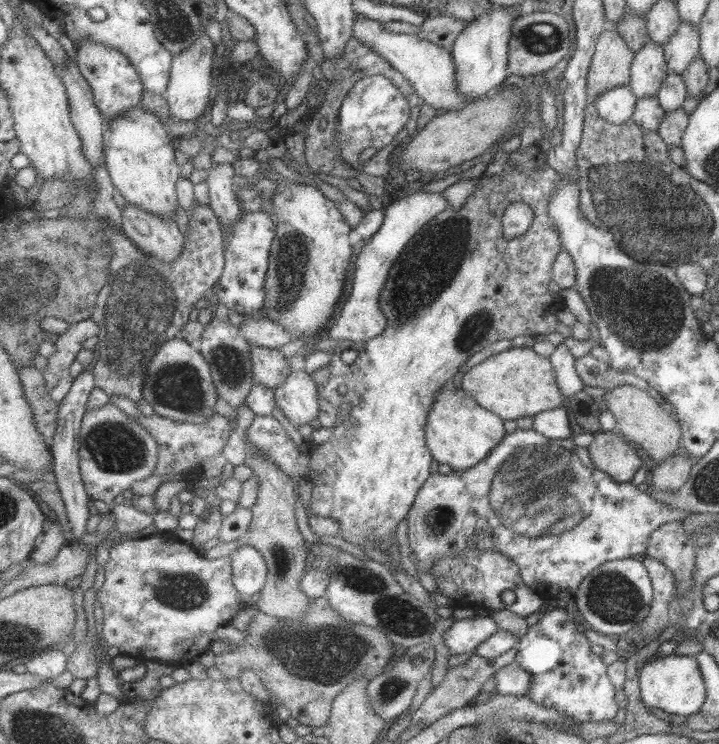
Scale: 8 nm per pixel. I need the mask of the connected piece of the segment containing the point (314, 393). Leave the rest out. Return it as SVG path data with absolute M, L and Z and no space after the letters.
M294 369L277 390L278 407L290 417L298 429L320 418L321 396L314 373Z

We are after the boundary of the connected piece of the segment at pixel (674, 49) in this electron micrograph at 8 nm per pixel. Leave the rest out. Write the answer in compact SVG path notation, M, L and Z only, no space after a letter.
M681 20L678 31L665 45L665 56L669 71L682 74L692 60L699 55L701 37L690 22Z

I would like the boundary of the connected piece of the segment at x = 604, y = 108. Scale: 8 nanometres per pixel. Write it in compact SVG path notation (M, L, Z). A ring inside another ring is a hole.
M620 85L598 95L594 105L601 118L616 125L632 119L636 103L637 96L629 85Z

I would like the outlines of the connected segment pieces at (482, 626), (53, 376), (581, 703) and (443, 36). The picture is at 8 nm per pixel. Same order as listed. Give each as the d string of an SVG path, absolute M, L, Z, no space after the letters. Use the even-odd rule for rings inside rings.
M491 617L455 619L444 634L444 642L453 654L474 654L476 648L499 631L497 622Z
M94 318L73 324L63 335L56 339L57 351L49 359L45 371L48 390L56 402L62 402L69 396L77 379L72 374L72 366L78 360L79 354L84 350L84 344L100 336L102 326Z
M554 607L548 614L541 614L537 623L516 644L515 661L532 675L532 686L526 695L536 703L562 711L579 722L612 721L619 706L616 689L608 674L608 666L600 655L591 650L591 642L568 615L568 608Z
M429 14L427 22L421 27L417 36L421 40L437 43L448 50L453 51L456 38L468 23L444 14Z

